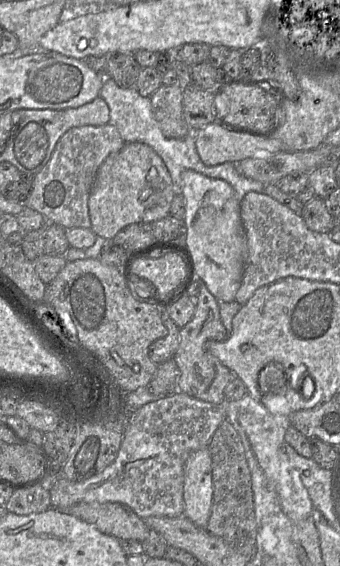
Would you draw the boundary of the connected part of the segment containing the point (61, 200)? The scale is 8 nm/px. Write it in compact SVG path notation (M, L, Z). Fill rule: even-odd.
M108 124L73 127L56 143L48 163L33 176L28 206L42 214L49 223L65 229L91 228L88 199L98 168L104 160L124 146L118 130Z

